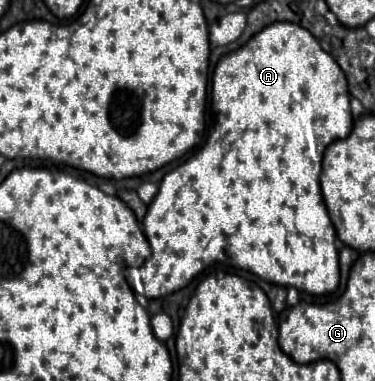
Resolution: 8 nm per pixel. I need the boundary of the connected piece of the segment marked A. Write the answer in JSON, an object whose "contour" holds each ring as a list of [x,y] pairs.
{"contour":[[[271,23],[263,31],[253,35],[247,45],[243,45],[241,49],[237,49],[231,55],[221,57],[221,61],[215,67],[213,85],[211,85],[211,109],[215,115],[213,129],[211,129],[209,139],[203,145],[203,149],[199,149],[193,157],[189,157],[185,163],[181,163],[179,167],[175,167],[173,171],[169,171],[163,177],[163,181],[159,185],[159,193],[151,201],[147,215],[143,219],[145,235],[151,245],[151,257],[141,267],[125,269],[124,275],[131,288],[147,299],[159,299],[159,297],[171,295],[171,293],[183,289],[185,285],[189,285],[199,273],[203,273],[207,269],[207,265],[205,265],[207,259],[209,259],[209,267],[215,263],[227,265],[231,259],[231,267],[251,271],[251,273],[259,275],[261,279],[281,285],[281,287],[295,287],[297,291],[303,291],[307,295],[317,295],[317,297],[327,295],[327,293],[335,293],[339,287],[339,257],[337,257],[337,249],[335,249],[335,229],[331,225],[331,219],[329,219],[329,213],[327,213],[327,207],[325,207],[323,195],[321,195],[319,175],[321,175],[321,161],[323,161],[325,149],[333,141],[347,139],[353,129],[350,99],[345,73],[339,69],[337,61],[321,49],[319,41],[307,29],[303,29],[295,23]]]}

